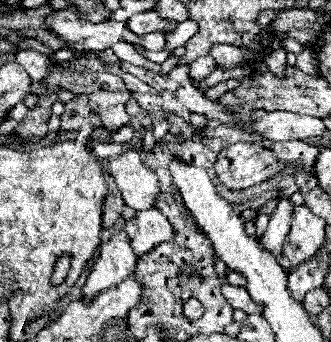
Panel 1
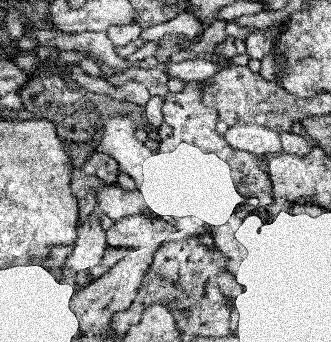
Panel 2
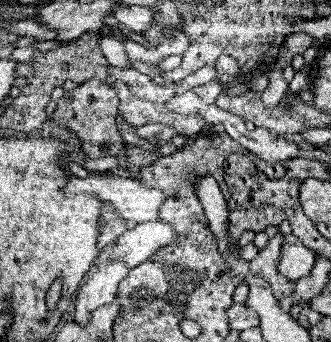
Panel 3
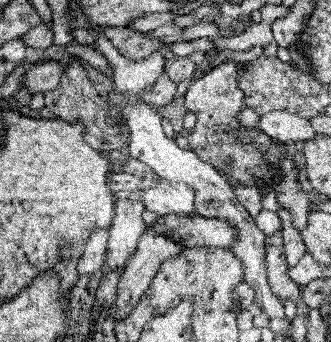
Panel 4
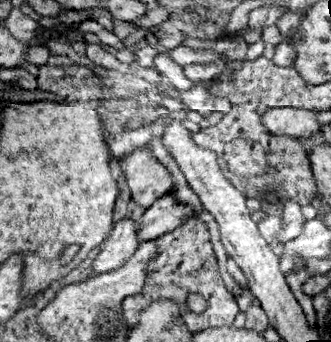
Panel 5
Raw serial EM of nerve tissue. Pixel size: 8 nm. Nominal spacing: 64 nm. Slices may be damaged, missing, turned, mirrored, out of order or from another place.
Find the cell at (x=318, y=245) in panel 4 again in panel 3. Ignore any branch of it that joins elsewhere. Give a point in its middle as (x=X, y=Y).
(x=295, y=260)

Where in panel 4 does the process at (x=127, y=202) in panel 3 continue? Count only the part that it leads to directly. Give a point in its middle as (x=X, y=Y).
(x=165, y=197)

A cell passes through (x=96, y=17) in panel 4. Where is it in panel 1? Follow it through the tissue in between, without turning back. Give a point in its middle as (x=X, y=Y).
(x=81, y=36)

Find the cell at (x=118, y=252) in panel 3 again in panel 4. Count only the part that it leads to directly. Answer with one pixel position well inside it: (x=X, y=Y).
(x=194, y=232)

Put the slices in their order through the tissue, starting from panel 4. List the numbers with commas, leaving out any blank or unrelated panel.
4, 2, 5, 1, 3

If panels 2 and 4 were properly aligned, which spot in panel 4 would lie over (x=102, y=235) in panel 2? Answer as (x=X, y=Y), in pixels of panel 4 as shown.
(x=135, y=227)

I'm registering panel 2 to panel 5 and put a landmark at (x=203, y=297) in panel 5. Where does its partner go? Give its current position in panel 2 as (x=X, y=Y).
(x=193, y=307)

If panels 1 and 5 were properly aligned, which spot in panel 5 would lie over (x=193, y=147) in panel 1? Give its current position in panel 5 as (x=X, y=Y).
(x=201, y=138)

